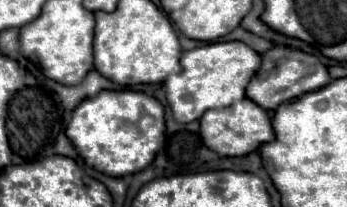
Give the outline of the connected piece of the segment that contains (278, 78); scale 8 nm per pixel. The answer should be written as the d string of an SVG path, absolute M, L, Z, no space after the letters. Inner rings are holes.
M271 47L261 55L261 67L247 85L247 97L263 109L277 109L281 103L295 99L307 91L317 91L331 81L327 67L309 53L293 47Z

